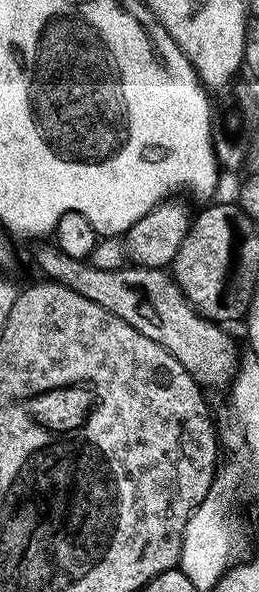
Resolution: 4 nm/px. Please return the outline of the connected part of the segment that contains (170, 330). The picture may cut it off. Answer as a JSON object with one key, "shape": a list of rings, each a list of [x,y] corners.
{"shape":[[[42,241],[35,247],[38,248],[34,251],[34,263],[46,274],[43,276],[47,280],[76,289],[80,297],[88,297],[88,301],[96,301],[96,305],[104,305],[108,313],[116,313],[116,317],[128,321],[132,329],[168,349],[168,353],[172,353],[172,357],[192,373],[199,387],[229,388],[233,384],[238,373],[240,347],[234,344],[223,324],[206,319],[186,300],[169,270],[133,265],[120,269],[96,269],[87,260],[68,257],[68,253],[60,250],[53,241]]]}

